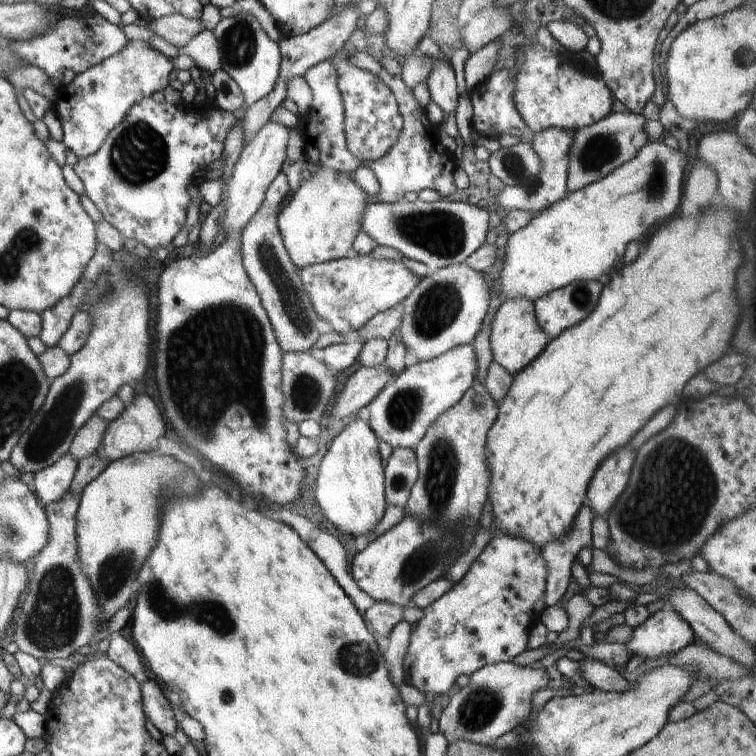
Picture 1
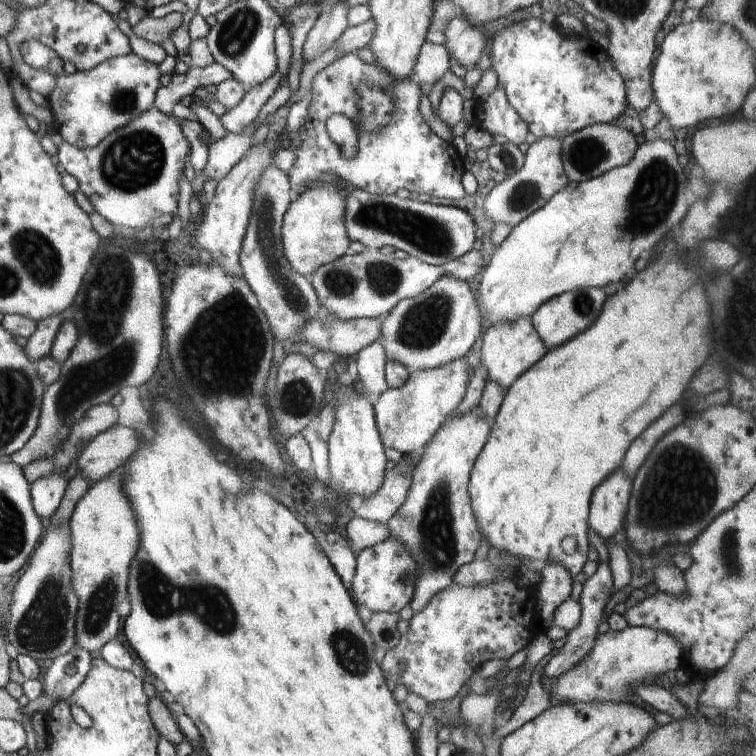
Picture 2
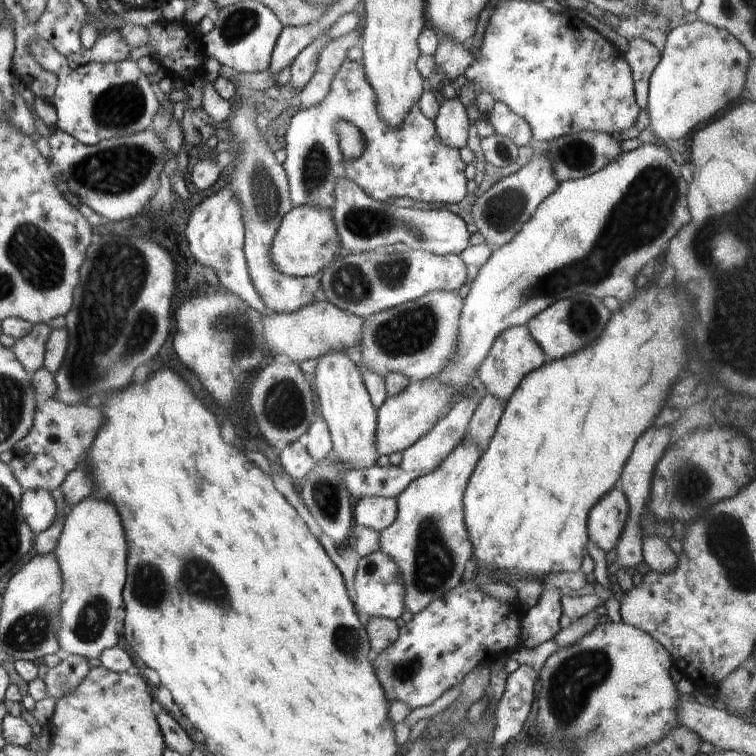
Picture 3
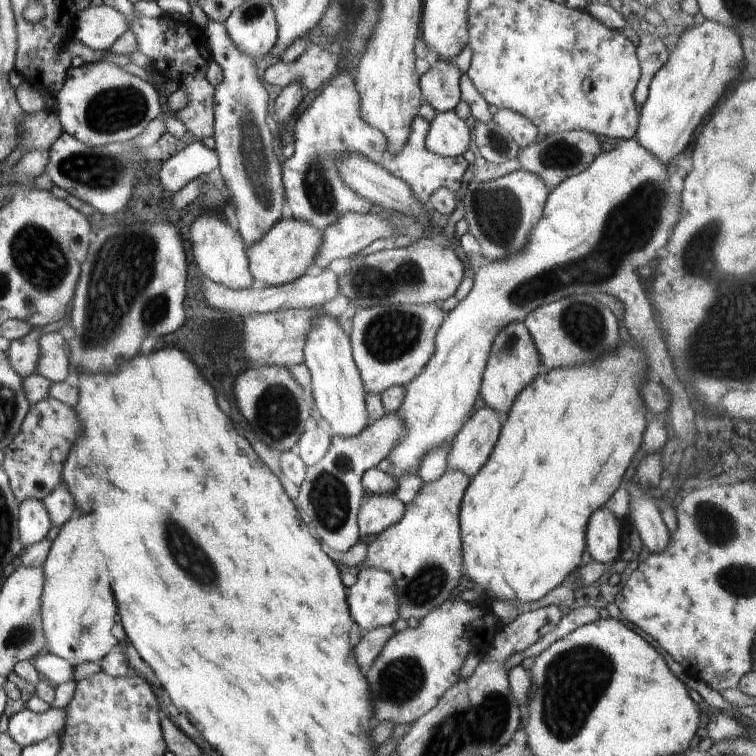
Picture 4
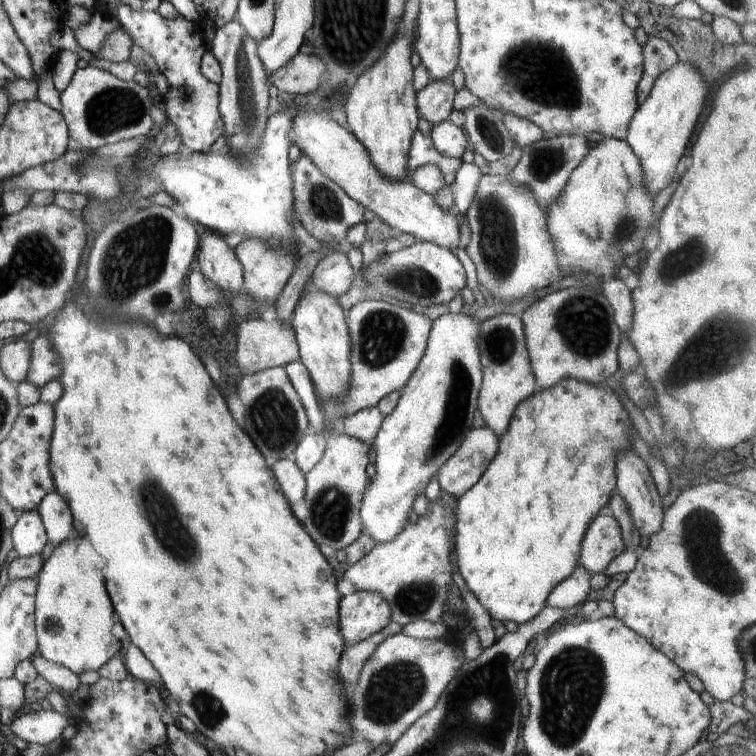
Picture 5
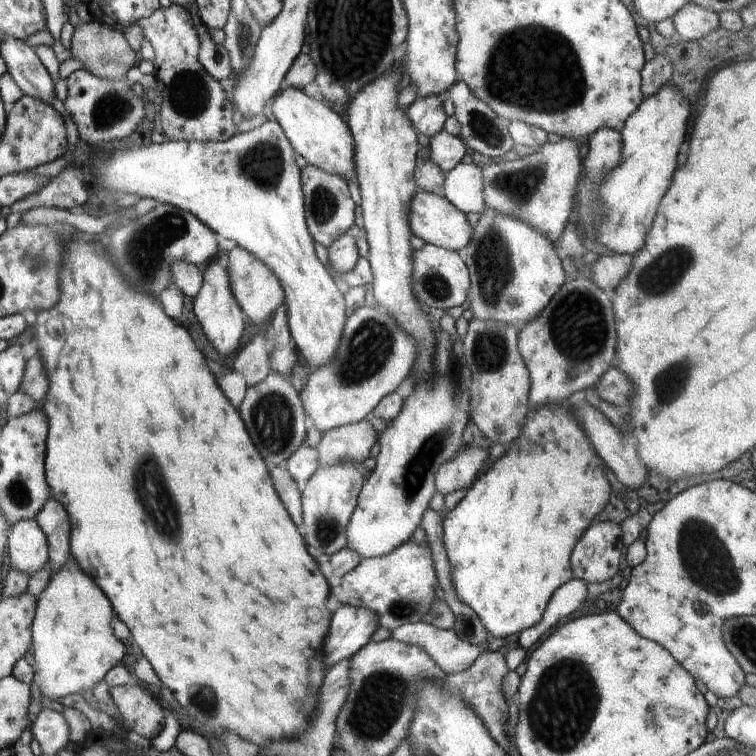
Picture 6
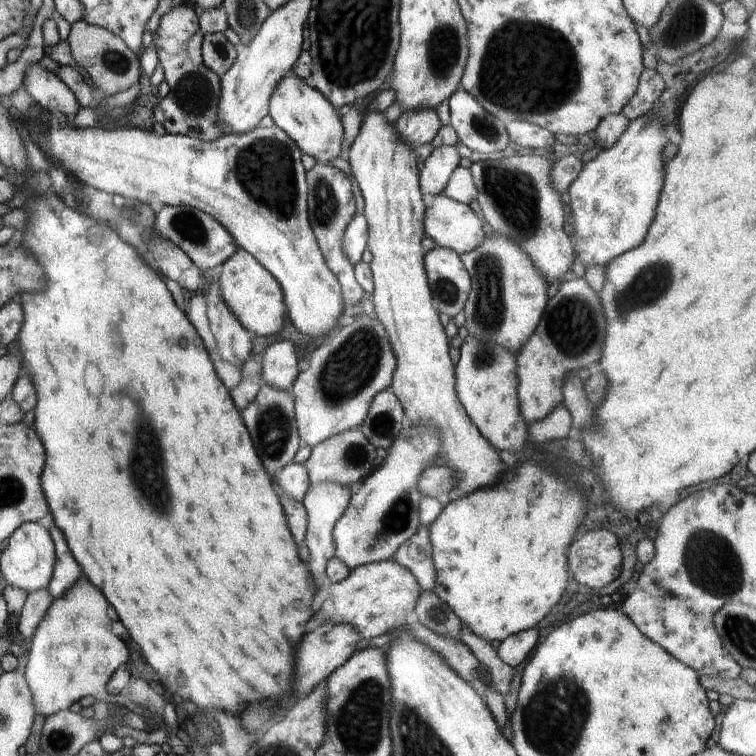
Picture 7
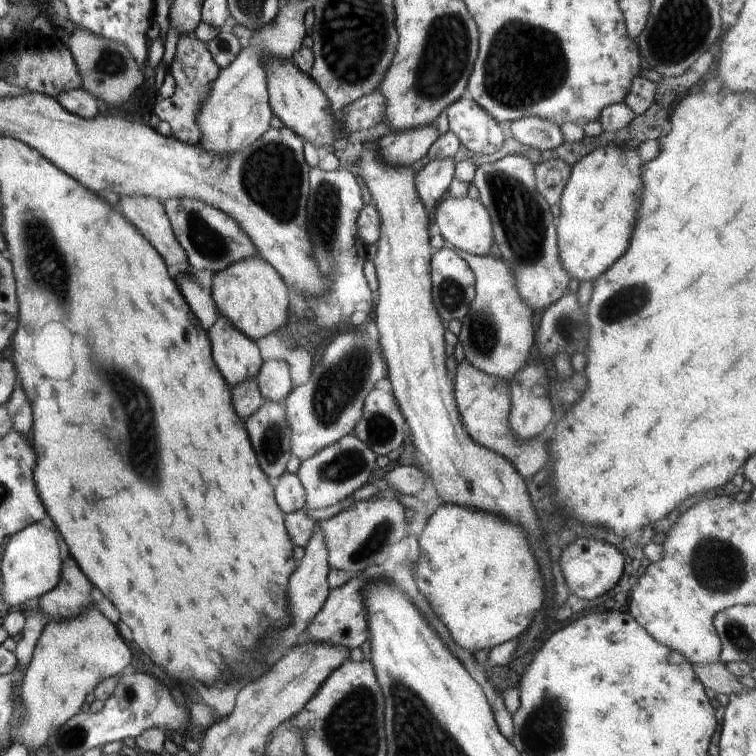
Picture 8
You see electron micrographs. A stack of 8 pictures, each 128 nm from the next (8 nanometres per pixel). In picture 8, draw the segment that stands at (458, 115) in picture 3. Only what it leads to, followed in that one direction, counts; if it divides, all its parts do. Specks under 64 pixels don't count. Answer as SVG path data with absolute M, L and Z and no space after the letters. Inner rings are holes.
M442 158L428 162L415 174L414 182L418 198L429 213L433 213L447 194L454 179L455 164L453 158Z

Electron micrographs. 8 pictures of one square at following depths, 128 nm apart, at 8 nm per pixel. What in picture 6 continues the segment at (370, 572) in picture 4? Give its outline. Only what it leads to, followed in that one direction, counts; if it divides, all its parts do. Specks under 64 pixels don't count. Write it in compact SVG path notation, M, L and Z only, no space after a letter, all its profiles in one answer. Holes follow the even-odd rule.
M342 604L330 618L328 636L324 636L323 662L331 667L350 659L360 648L370 643L376 626L374 612Z

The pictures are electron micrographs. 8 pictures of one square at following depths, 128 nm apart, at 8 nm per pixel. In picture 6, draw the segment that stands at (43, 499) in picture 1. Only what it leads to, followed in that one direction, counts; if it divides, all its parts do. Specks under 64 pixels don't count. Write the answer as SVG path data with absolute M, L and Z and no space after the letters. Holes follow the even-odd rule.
M20 520L9 530L9 570L34 576L48 561L48 544L36 520Z

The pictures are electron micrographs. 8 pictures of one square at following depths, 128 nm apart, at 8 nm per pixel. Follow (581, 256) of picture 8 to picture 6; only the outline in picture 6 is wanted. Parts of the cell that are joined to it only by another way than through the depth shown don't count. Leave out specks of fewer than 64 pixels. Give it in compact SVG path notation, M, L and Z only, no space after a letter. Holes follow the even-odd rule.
M666 83L655 95L645 98L640 106L625 120L624 128L621 130L623 138L623 156L621 164L618 165L606 177L601 178L597 189L597 199L601 202L601 213L603 222L596 225L598 242L607 246L610 250L621 255L636 255L645 243L645 236L651 227L659 202L666 194L674 176L676 167L676 156L680 152L680 146L685 144L688 137L688 118L690 116L690 104L684 100L684 95L678 87Z

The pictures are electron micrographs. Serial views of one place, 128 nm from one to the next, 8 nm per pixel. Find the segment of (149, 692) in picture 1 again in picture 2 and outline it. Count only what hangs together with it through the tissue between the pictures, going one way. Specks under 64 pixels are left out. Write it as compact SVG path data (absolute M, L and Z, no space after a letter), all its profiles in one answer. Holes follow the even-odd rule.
M156 693L154 698L149 699L148 712L150 712L152 724L158 730L161 738L170 742L172 746L180 744L185 739L183 733L180 732L174 714L168 708L166 702Z

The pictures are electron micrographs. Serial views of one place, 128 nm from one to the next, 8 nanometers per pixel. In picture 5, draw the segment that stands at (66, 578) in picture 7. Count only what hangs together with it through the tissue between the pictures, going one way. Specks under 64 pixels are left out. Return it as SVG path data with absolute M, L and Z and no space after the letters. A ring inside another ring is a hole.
M56 488L49 492L37 506L47 538L57 547L70 537L73 530L73 516L67 502L58 494Z

